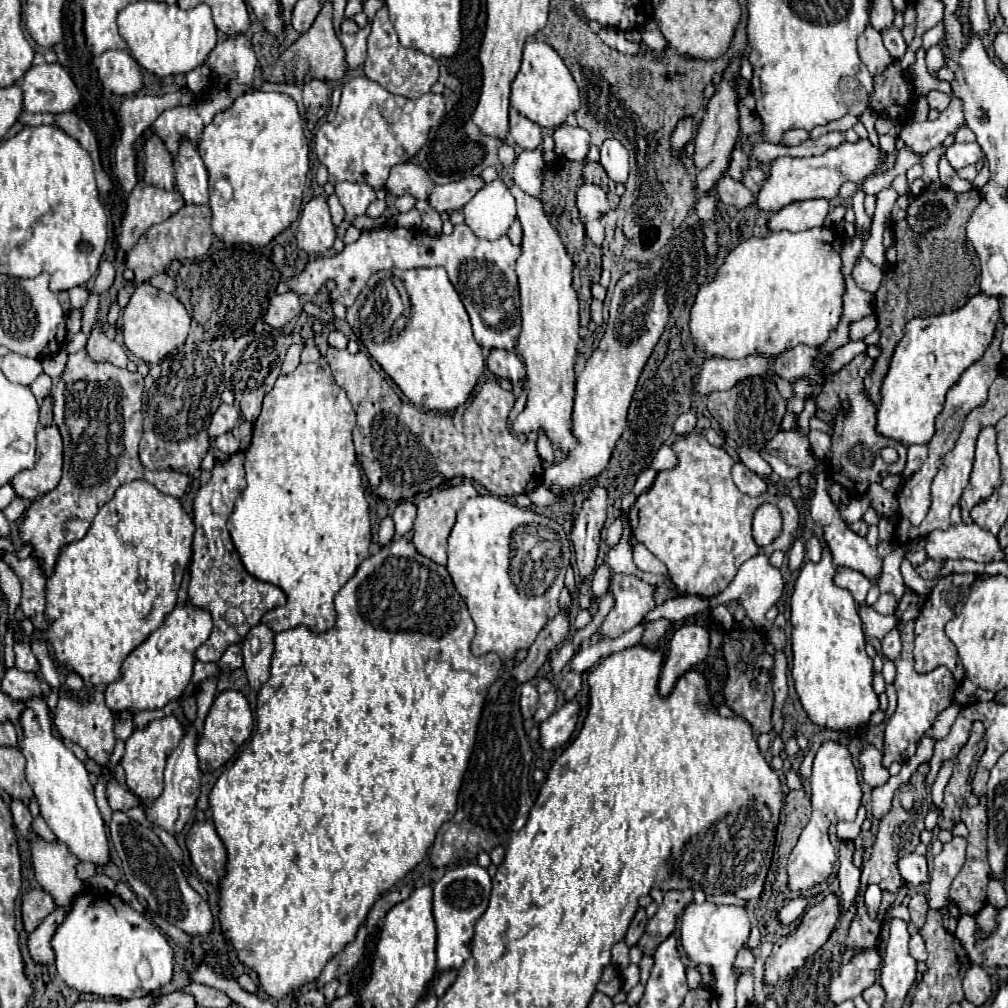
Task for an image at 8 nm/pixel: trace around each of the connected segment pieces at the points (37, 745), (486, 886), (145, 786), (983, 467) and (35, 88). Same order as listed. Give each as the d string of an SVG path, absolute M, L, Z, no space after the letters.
M34 694L26 702L24 712L20 714L22 740L20 748L26 758L26 780L34 790L34 796L40 804L40 814L56 834L58 842L66 844L72 854L82 862L94 862L98 866L110 860L108 856L108 838L104 830L102 816L94 802L94 786L88 780L86 766L74 756L72 750L64 746L60 738L52 734L52 714L46 704L46 696Z
M466 864L448 870L434 884L434 920L438 930L438 946L436 946L436 968L458 970L470 958L470 942L474 936L474 924L486 912L490 900L490 876L478 864Z
M166 716L166 718L150 722L144 730L136 730L126 740L126 750L124 750L124 756L122 756L120 764L122 764L124 772L126 772L126 786L142 802L152 802L162 794L162 790L164 790L162 772L164 772L166 758L178 746L182 736L184 736L184 730L182 730L180 720L176 716Z
M986 426L980 430L976 442L976 460L972 468L972 476L964 494L960 498L960 506L970 510L978 502L992 496L994 489L1000 485L1000 458L996 452L996 430Z
M58 62L32 66L24 74L20 88L28 112L70 112L80 100L74 80Z

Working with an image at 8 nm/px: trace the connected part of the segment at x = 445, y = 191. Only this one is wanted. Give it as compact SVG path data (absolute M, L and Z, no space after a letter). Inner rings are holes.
M464 178L460 182L436 186L428 198L430 206L442 214L442 212L456 212L460 210L480 188L484 182L480 178Z

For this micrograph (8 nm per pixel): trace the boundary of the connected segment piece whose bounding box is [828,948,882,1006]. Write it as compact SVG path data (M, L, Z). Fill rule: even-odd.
M876 948L868 950L868 954L860 954L860 958L852 958L840 976L830 982L828 998L832 1004L842 1004L844 1000L852 1000L854 996L862 994L868 986L878 980L878 970L882 966L882 956Z

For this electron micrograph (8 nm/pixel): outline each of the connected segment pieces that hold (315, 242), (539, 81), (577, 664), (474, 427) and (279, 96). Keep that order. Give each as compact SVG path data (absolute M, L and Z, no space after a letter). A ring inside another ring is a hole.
M324 196L312 198L304 206L298 220L296 228L298 248L304 250L306 254L320 256L332 248L334 240L336 240L336 230L330 220L326 198Z
M538 40L526 42L522 68L512 82L510 106L542 128L556 128L556 126L564 124L566 118L580 108L578 86L576 86L570 70L566 68L564 60L548 44L538 42Z
M642 622L640 626L634 626L630 632L624 632L622 636L618 636L618 638L614 638L614 640L604 638L604 640L596 642L596 644L590 644L588 648L582 648L582 650L572 658L572 664L570 664L572 670L574 670L574 672L580 672L580 674L590 672L602 658L606 658L606 656L610 656L610 654L616 654L616 652L622 652L622 650L626 650L626 648L636 646L636 644L640 642L640 638L642 638L644 624L646 624L646 622Z
M328 348L326 360L330 362L338 386L346 390L358 414L354 430L356 456L376 496L402 502L420 492L430 492L456 476L478 482L496 496L530 494L540 486L542 460L536 440L518 442L508 432L508 414L516 396L500 388L496 378L488 378L472 402L458 414L444 416L424 412L414 404L404 404L386 378L372 368L364 352L350 354L348 350Z
M248 92L236 102L214 116L212 124L204 128L200 142L200 156L208 170L210 180L210 208L212 208L212 232L226 244L252 244L266 246L274 236L286 230L300 214L302 192L308 174L308 142L304 136L302 118L294 98L282 92Z

